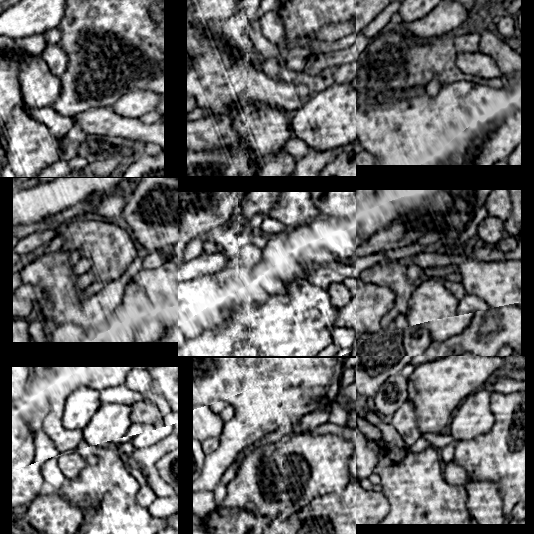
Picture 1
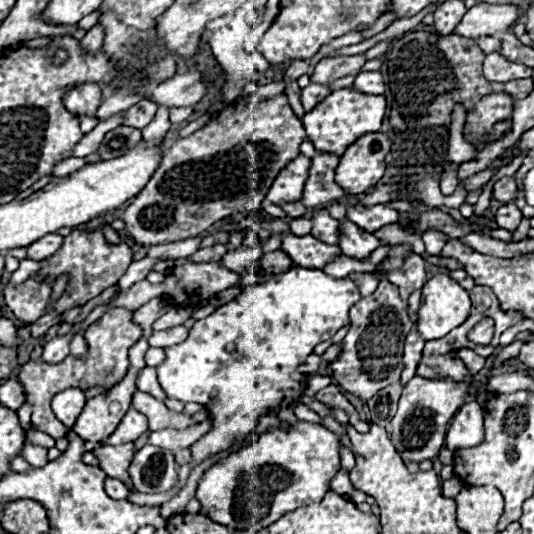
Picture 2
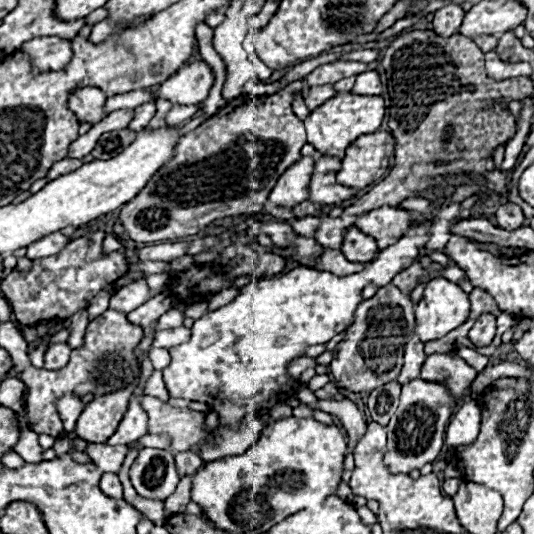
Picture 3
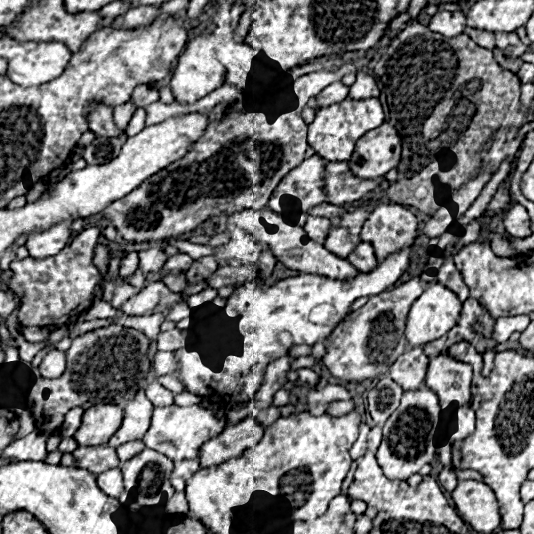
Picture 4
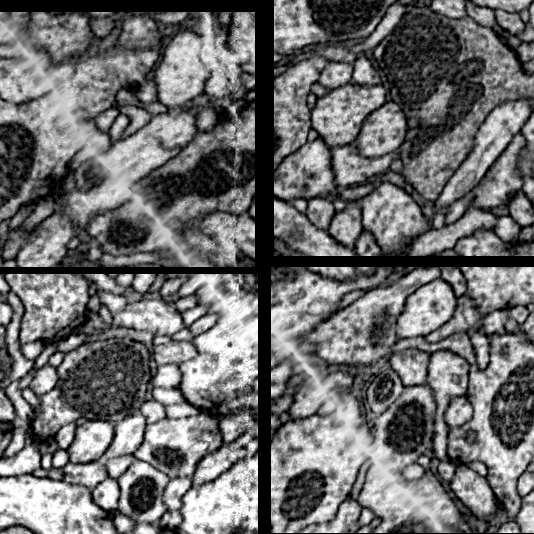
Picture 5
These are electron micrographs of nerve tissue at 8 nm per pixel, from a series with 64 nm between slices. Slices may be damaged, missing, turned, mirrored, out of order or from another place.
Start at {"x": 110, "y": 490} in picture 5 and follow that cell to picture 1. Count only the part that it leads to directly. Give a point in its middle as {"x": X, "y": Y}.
{"x": 145, "y": 498}

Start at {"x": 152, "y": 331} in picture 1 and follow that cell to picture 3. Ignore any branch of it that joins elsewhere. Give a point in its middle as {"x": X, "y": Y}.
{"x": 160, "y": 358}

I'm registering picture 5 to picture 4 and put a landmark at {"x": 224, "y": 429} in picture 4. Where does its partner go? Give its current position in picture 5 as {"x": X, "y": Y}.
{"x": 220, "y": 442}

